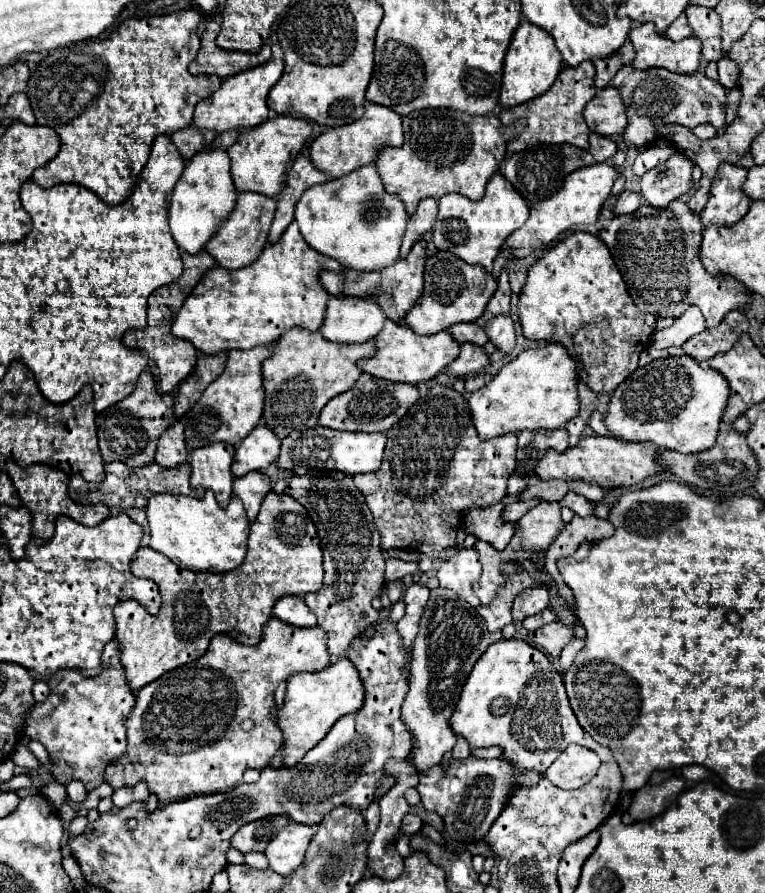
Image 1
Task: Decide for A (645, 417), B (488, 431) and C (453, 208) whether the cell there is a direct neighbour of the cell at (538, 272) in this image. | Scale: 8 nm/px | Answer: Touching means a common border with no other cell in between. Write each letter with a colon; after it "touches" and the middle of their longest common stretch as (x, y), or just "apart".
A: touches (624, 379)
B: touches (568, 356)
C: apart

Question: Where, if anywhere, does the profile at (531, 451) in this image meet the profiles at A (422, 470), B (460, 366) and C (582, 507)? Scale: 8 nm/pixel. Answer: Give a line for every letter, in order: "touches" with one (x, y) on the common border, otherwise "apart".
A: touches (516, 452)
B: apart
C: apart

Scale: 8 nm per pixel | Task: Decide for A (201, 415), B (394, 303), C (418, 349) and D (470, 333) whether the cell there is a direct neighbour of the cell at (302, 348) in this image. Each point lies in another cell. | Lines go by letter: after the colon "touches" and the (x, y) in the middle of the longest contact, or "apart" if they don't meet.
A: touches (262, 385)
B: apart
C: touches (365, 357)
D: apart

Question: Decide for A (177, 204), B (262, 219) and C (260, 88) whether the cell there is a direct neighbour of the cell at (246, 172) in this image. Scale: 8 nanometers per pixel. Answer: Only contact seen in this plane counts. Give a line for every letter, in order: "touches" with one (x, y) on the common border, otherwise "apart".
A: touches (230, 171)
B: touches (257, 192)
C: touches (255, 126)

